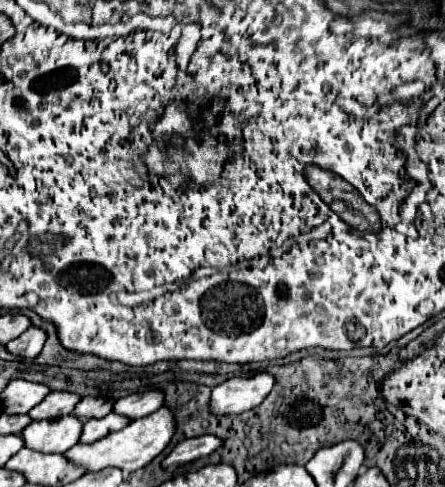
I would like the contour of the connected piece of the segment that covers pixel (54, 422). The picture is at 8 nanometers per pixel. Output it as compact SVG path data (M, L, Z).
M65 415L59 419L43 419L33 421L23 429L25 447L41 451L41 453L65 453L73 445L79 443L79 435L83 433L83 421L75 419L75 415Z

